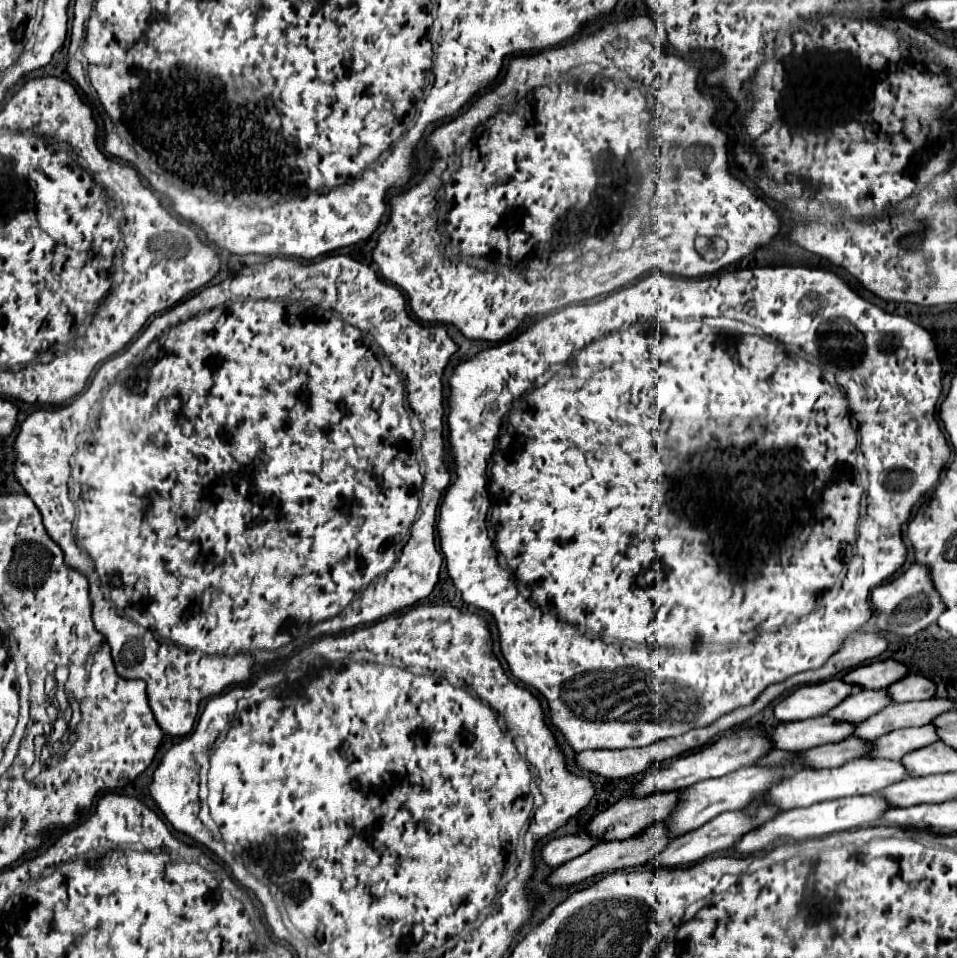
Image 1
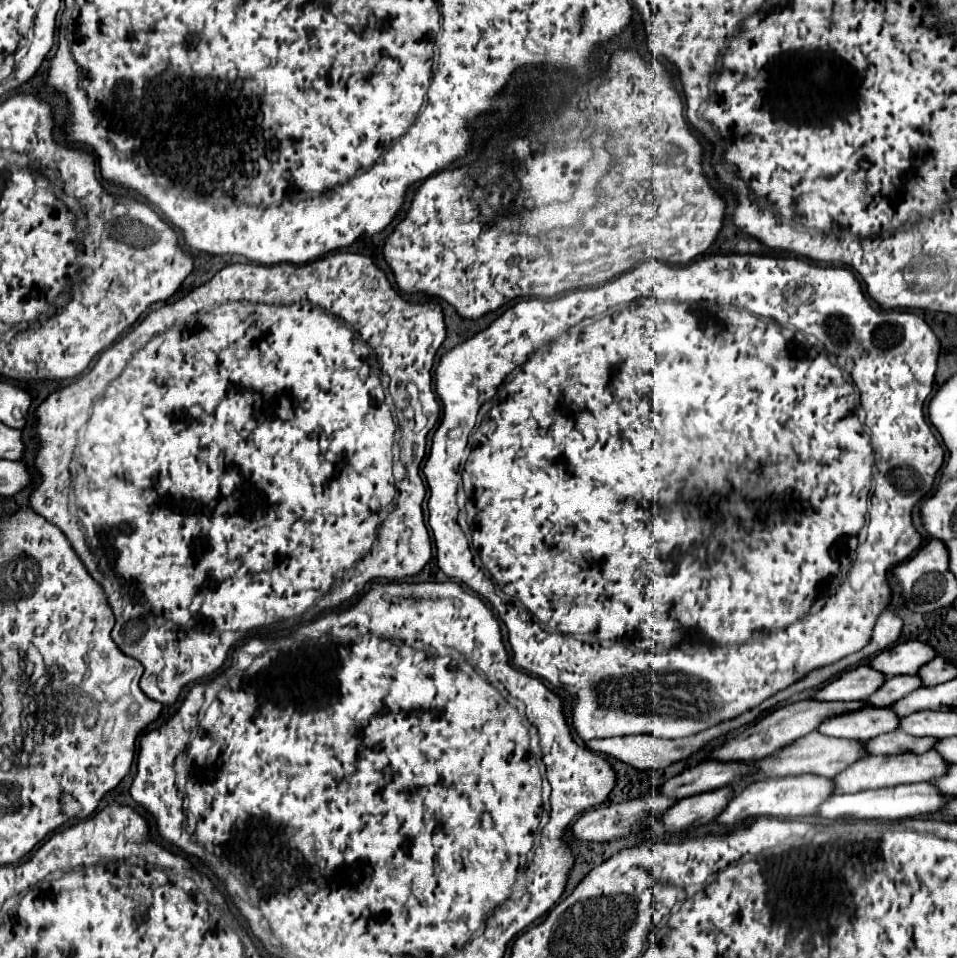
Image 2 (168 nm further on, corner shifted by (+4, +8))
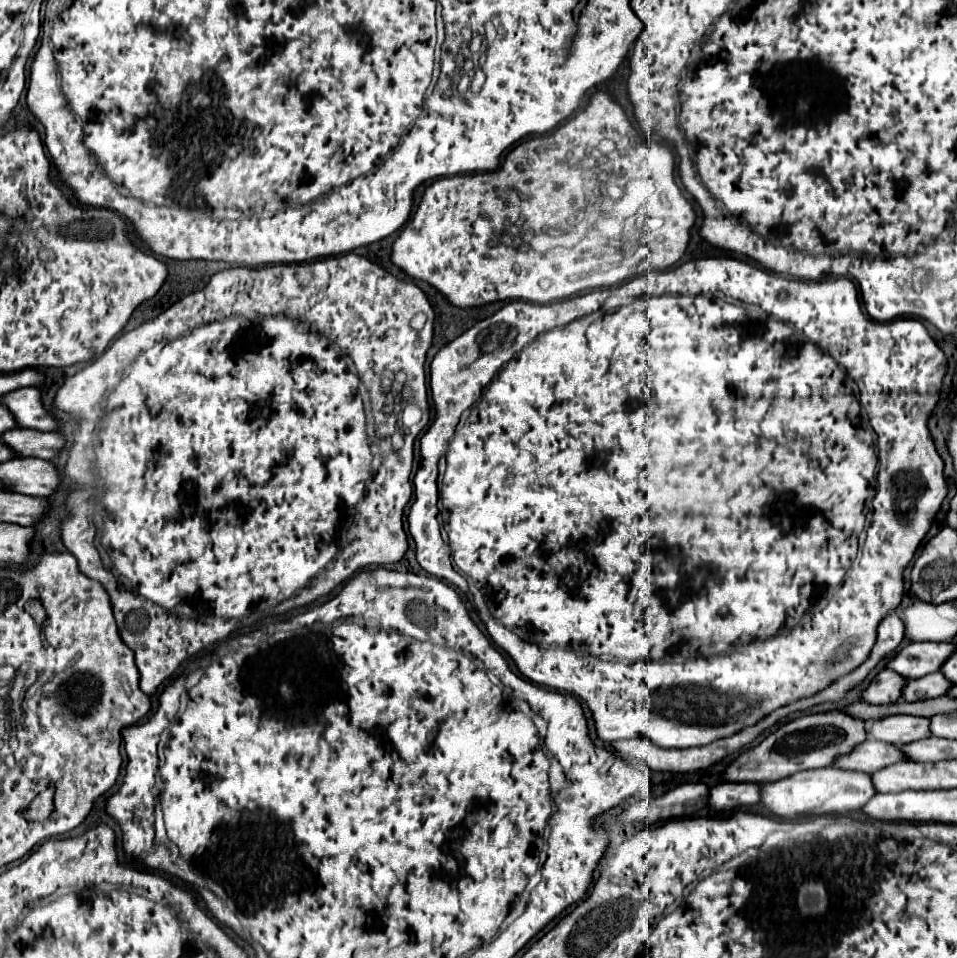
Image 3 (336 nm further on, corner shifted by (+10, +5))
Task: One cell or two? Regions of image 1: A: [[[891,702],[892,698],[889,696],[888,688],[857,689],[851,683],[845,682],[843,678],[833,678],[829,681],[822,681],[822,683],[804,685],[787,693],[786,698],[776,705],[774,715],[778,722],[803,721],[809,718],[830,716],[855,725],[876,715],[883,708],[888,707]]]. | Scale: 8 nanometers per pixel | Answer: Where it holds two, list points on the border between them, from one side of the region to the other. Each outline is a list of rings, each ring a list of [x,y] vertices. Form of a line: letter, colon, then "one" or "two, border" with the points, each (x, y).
A: two, border (856, 688), (849, 696), (837, 704), (828, 715)

